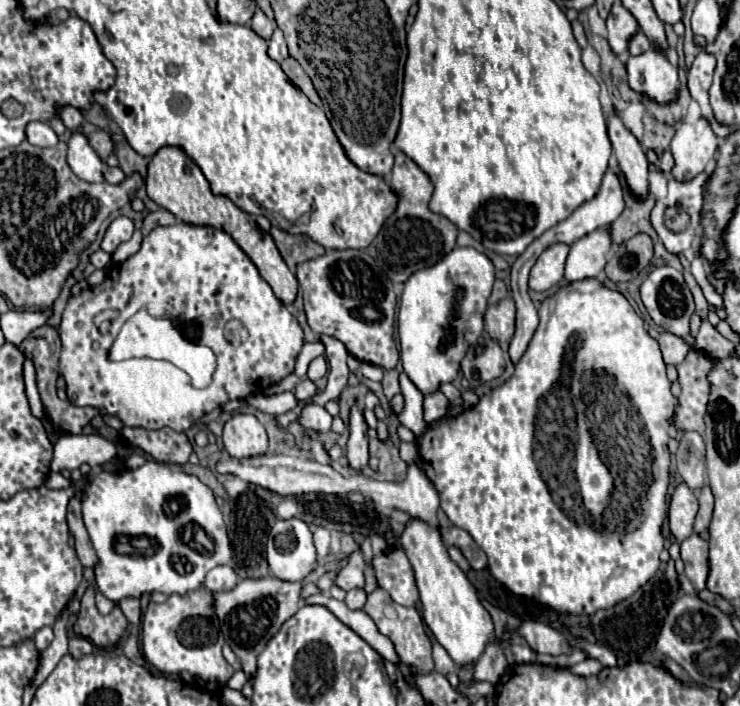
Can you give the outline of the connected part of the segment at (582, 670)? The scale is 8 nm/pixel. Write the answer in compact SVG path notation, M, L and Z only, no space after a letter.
M588 658L588 660L580 662L580 664L568 666L568 670L570 670L572 674L578 674L578 676L590 676L590 674L600 672L600 670L602 670L602 664L600 664L598 660L594 660L594 658Z

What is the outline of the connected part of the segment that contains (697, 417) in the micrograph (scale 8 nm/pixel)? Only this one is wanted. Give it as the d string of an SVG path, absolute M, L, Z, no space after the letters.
M694 348L686 360L678 366L678 380L682 394L678 396L678 408L674 416L676 430L682 432L700 432L704 434L704 416L708 408L708 396L712 386L708 384L708 372L714 368L714 360L706 354L696 352Z

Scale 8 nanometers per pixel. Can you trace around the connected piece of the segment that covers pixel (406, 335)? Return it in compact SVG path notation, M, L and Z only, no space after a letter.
M456 246L434 266L420 268L404 282L398 308L398 338L404 372L422 394L434 392L440 382L452 382L470 344L482 334L482 314L494 284L494 266L476 248Z

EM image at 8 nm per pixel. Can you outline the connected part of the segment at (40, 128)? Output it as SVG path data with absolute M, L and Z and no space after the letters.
M30 122L26 126L26 140L34 146L48 148L48 146L54 146L58 142L58 136L46 122Z

